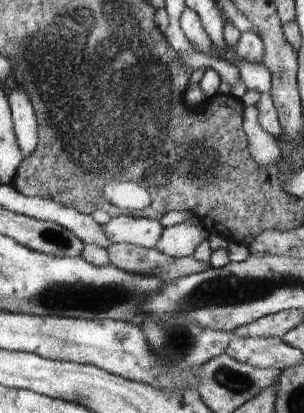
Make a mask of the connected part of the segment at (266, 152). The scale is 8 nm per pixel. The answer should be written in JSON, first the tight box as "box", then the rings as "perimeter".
{"box":[242,107,281,166],"perimeter":[[[244,107],[242,110],[242,129],[245,131],[249,156],[260,166],[277,166],[280,163],[281,152],[278,141],[273,135],[258,130],[255,107]]]}

